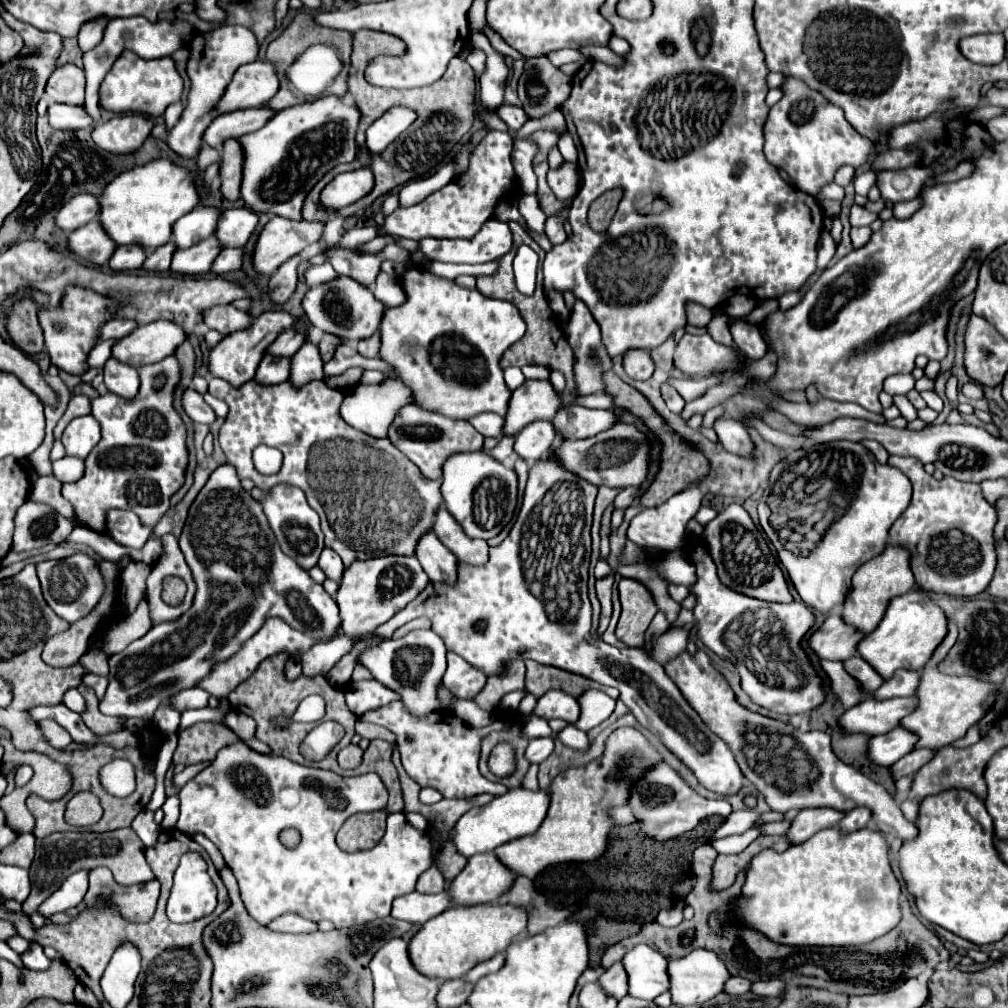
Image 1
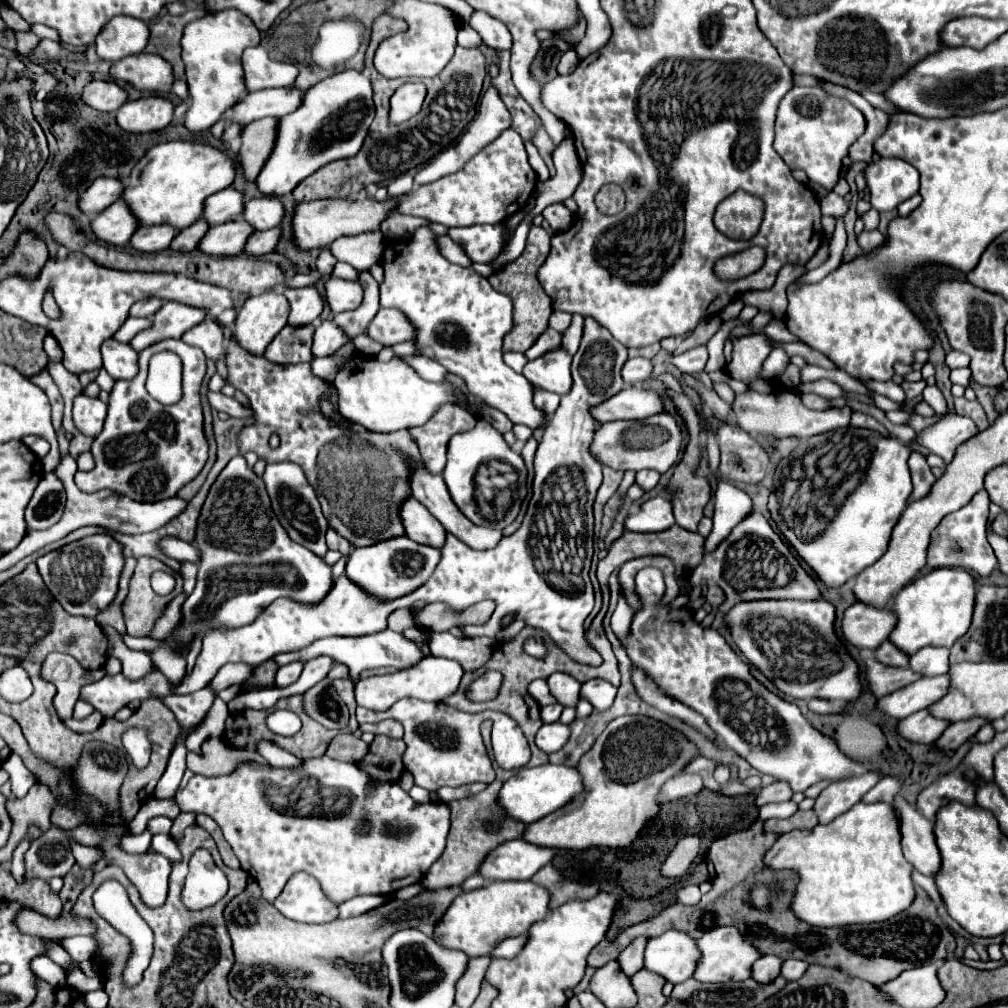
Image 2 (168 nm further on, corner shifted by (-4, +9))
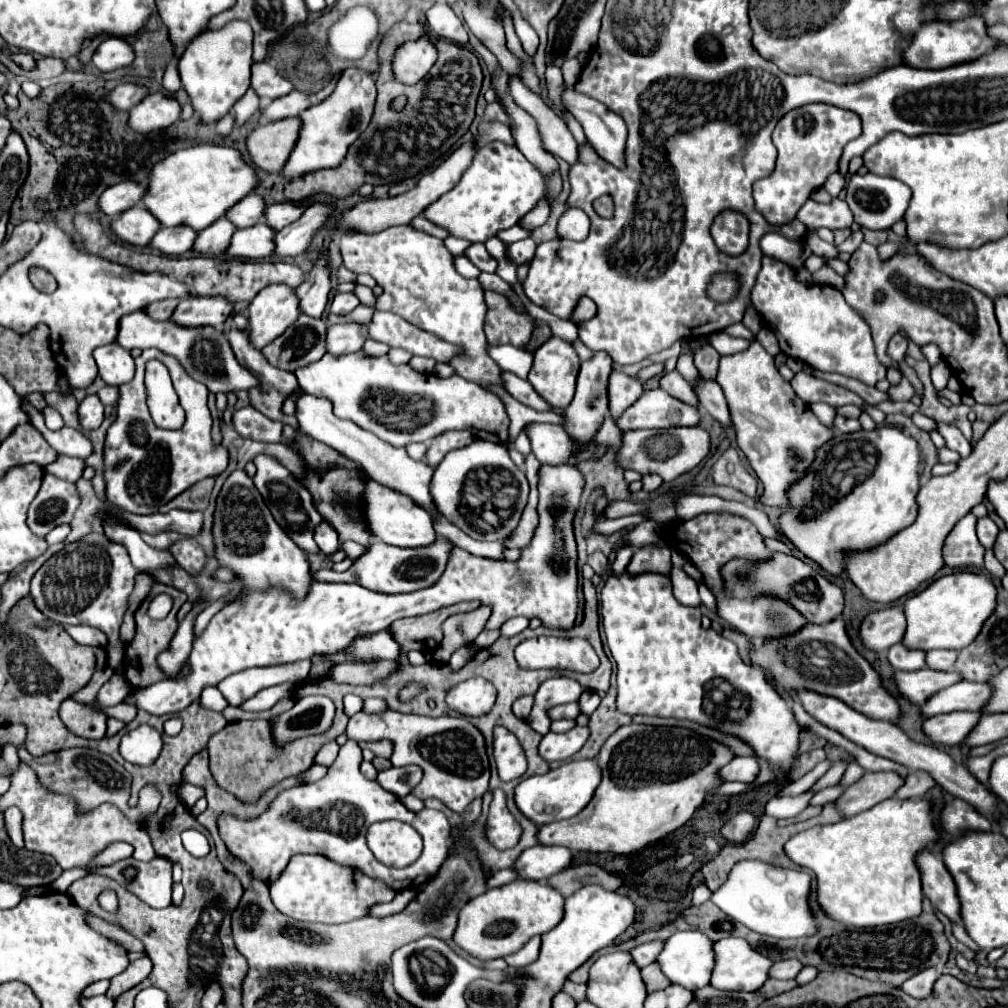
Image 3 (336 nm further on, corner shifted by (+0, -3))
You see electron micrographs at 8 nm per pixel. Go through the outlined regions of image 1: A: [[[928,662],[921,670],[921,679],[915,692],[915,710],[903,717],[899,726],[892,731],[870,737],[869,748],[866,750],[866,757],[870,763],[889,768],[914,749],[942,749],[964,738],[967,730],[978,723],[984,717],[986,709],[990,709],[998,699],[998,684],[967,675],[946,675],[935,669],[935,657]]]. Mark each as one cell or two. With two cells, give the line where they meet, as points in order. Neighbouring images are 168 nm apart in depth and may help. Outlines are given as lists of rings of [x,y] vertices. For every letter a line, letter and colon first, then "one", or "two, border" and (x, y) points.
A: two, border (899, 726), (909, 729), (915, 735), (914, 748)

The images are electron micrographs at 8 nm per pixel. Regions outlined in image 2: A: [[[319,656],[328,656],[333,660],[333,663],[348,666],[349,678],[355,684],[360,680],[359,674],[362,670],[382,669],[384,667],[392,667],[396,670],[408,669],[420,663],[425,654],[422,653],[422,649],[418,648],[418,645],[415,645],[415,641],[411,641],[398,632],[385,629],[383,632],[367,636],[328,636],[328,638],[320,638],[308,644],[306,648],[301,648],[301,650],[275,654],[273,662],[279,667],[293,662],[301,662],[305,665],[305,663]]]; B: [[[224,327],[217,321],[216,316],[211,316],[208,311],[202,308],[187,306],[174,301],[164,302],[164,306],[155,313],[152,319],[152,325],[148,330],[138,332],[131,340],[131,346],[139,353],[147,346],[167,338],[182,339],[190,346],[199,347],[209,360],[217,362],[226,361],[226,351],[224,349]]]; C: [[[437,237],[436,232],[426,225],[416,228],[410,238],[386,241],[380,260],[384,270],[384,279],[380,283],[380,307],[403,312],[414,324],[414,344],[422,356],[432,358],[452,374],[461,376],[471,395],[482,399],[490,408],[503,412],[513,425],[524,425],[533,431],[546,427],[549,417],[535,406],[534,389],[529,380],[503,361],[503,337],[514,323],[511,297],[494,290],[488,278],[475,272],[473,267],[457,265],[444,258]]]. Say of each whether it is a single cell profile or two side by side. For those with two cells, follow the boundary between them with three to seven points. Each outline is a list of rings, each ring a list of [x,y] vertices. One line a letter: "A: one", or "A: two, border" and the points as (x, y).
A: one
B: two, border (209, 315), (190, 327), (181, 336), (182, 338)
C: one

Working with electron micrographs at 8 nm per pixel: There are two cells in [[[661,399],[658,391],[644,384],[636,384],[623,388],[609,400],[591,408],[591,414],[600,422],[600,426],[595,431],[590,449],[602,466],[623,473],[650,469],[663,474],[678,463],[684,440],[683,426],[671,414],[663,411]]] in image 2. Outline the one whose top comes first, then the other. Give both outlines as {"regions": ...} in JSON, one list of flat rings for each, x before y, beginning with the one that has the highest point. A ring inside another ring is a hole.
{"regions":[[[644,384,625,387,609,400,591,408,591,414,597,422,617,420,642,420,663,412,663,400,658,391,650,389]],[[660,412,642,420,617,420,600,424,590,445,591,453,602,466,613,470,635,471,650,469,661,474,667,472,680,458,684,440,683,426,671,414]]]}

